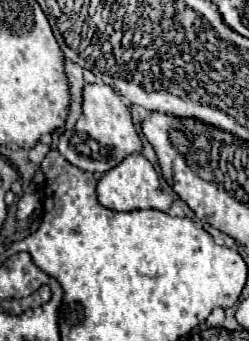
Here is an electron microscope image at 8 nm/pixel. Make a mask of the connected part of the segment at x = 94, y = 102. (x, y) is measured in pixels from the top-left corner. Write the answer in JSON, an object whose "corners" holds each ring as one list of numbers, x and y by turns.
{"corners":[[85,85,83,89,83,115,79,117,75,129,69,133,65,131,59,137,59,153,79,169,91,173,105,173,117,163,121,163,127,155,139,153,143,143,135,131,131,111,123,103,121,95,115,93,109,85]]}

